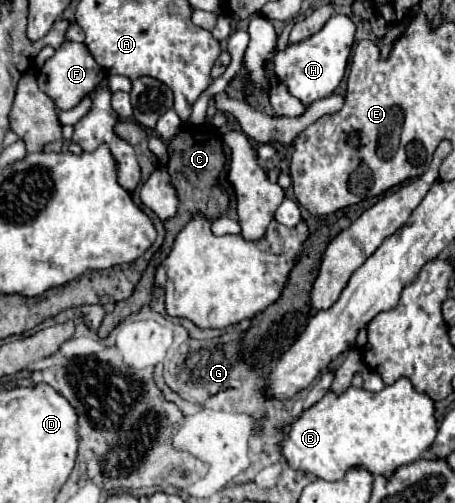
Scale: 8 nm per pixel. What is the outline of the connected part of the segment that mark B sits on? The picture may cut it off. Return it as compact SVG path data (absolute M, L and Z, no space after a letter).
M400 377L394 385L388 385L378 393L370 393L362 387L350 387L342 395L334 395L332 391L328 391L316 405L306 409L292 423L288 437L280 445L282 455L292 469L314 473L324 481L340 481L352 467L364 467L372 475L392 477L398 467L418 461L422 453L430 449L436 439L436 431L438 423L434 417L434 401L426 393L416 391L406 377Z

